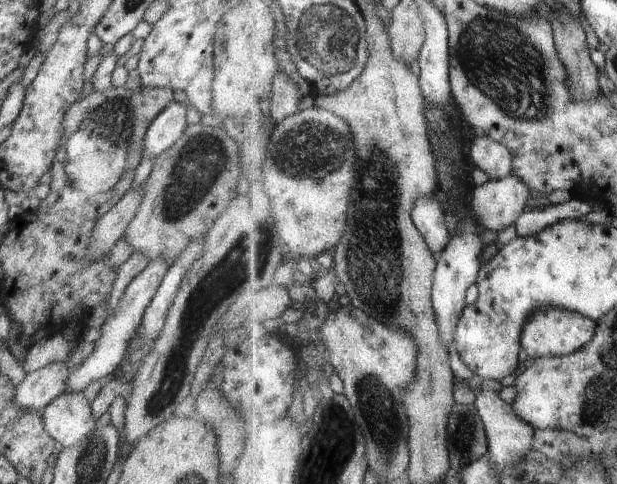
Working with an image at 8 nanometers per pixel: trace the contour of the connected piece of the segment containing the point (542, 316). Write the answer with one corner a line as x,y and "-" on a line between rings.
546,307
538,311
525,327
523,336
525,356
537,361
540,358
550,357
550,355
560,355
560,357
570,355
590,345
597,335
598,328
598,322
582,313
562,309
562,307

